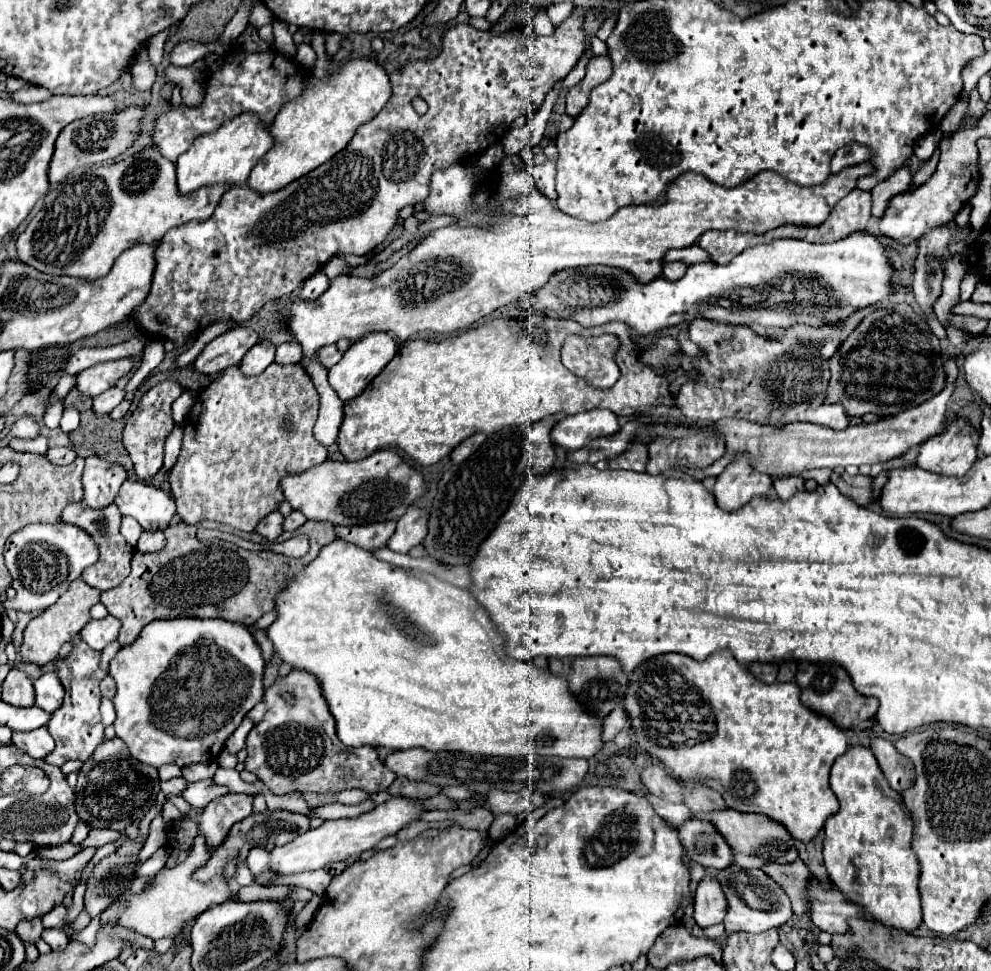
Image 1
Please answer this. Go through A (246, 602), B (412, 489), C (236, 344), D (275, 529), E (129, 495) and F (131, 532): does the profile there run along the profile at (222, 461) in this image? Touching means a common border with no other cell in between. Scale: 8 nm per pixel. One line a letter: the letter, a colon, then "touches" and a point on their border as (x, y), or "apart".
A: touches (187, 522)
B: touches (295, 473)
C: touches (229, 366)
D: touches (263, 517)
E: touches (174, 503)
F: apart

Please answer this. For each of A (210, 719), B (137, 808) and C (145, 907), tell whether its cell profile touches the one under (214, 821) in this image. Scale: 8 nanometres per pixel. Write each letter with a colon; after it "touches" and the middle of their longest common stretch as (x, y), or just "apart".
A: apart
B: apart
C: touches (204, 836)

